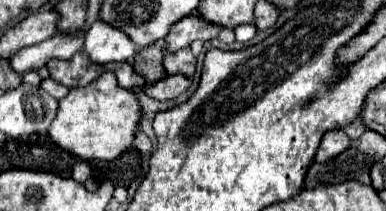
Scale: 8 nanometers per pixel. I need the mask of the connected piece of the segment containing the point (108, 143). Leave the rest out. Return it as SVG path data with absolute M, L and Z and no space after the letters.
M104 72L88 86L72 88L70 94L60 100L58 114L48 132L60 148L82 160L114 160L132 144L140 120L142 106L138 96L132 90L118 86L116 74Z

